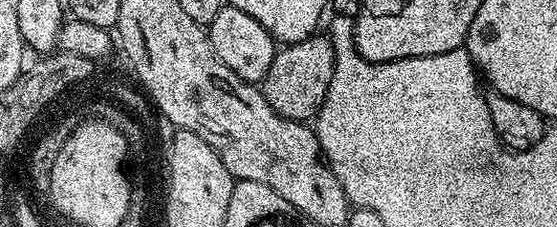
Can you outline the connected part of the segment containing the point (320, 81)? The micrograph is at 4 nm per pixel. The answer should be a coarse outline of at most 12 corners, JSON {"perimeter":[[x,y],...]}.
{"perimeter":[[327,35],[281,47],[262,81],[282,118],[308,122],[334,74]]}

